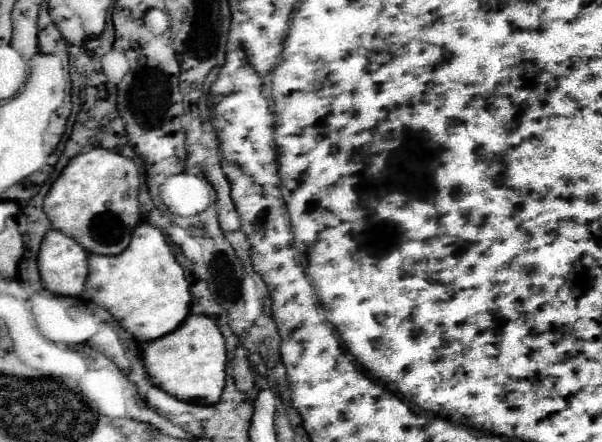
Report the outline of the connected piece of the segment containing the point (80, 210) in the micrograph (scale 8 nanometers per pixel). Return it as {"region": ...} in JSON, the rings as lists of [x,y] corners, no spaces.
{"region":[[[93,147],[69,159],[65,169],[51,185],[43,211],[51,225],[87,249],[87,253],[119,255],[131,241],[139,215],[139,167],[133,159],[123,157],[105,147]]]}

